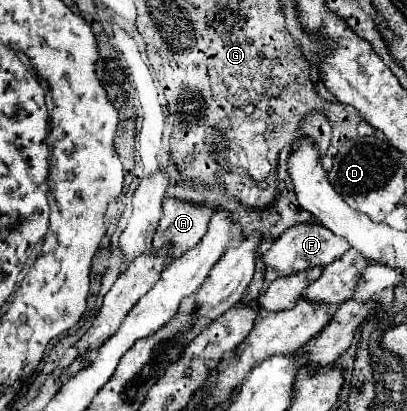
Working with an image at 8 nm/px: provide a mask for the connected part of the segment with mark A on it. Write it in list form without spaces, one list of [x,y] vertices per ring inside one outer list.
[[[163,198],[163,216],[153,238],[153,248],[171,244],[171,258],[185,248],[193,248],[207,232],[207,224],[213,216],[211,204],[197,204],[179,198]]]

